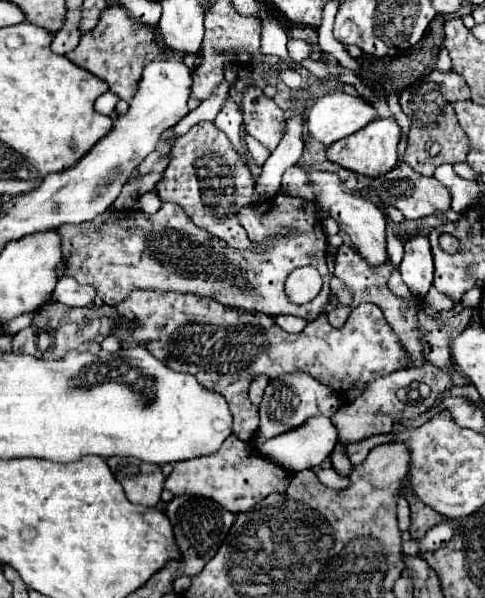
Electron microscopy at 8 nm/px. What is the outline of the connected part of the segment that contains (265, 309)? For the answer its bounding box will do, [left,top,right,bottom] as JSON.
[58,194,330,322]

